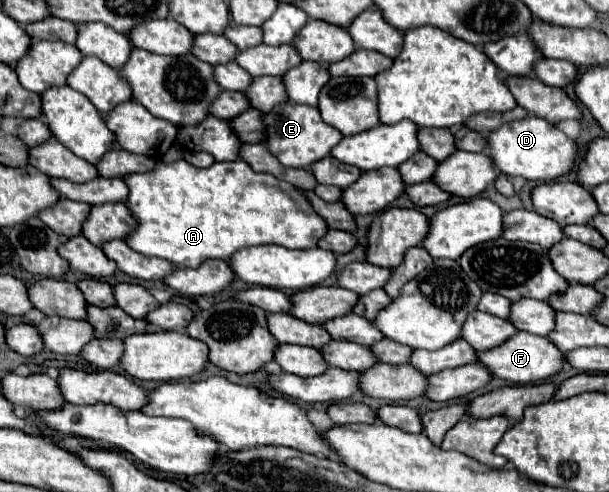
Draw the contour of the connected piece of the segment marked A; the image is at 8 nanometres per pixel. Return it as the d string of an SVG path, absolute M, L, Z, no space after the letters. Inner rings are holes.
M162 159L156 161L156 167L154 171L146 171L146 173L130 173L130 175L124 175L122 177L126 183L128 183L128 199L126 199L126 207L128 211L132 213L132 217L136 219L136 229L124 239L126 245L130 245L134 251L142 253L142 255L150 255L150 257L160 257L160 259L166 259L170 263L174 263L176 267L198 267L204 259L230 259L232 253L236 253L238 249L242 247L254 247L254 245L268 245L268 243L274 243L274 245L282 245L286 249L312 249L316 247L316 241L320 237L324 237L324 233L328 231L328 225L322 217L318 217L314 213L314 209L310 207L308 199L304 197L304 193L296 187L292 187L290 183L286 181L280 181L276 179L274 175L268 175L268 173L256 173L252 171L250 167L246 167L246 163L242 159L238 161L222 161L222 163L214 163L212 167L208 169L198 169L186 161L174 161L174 163L164 163Z

